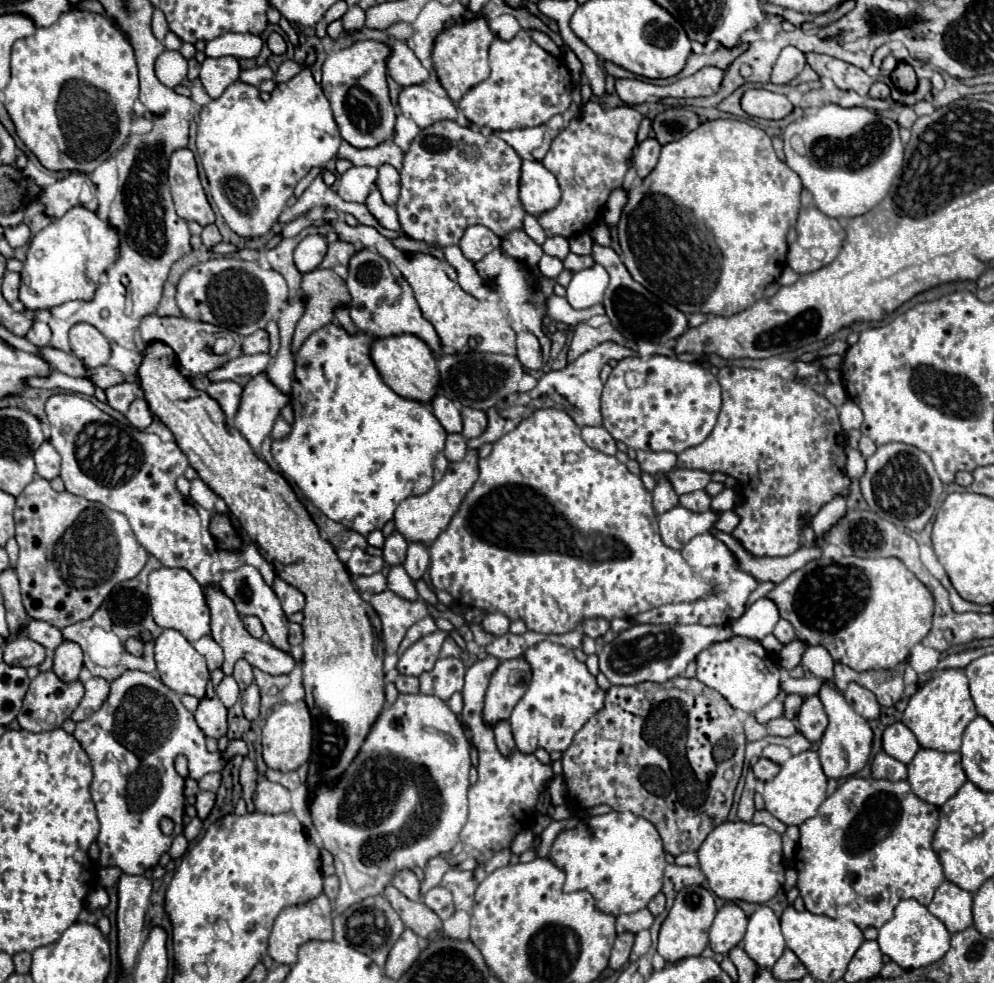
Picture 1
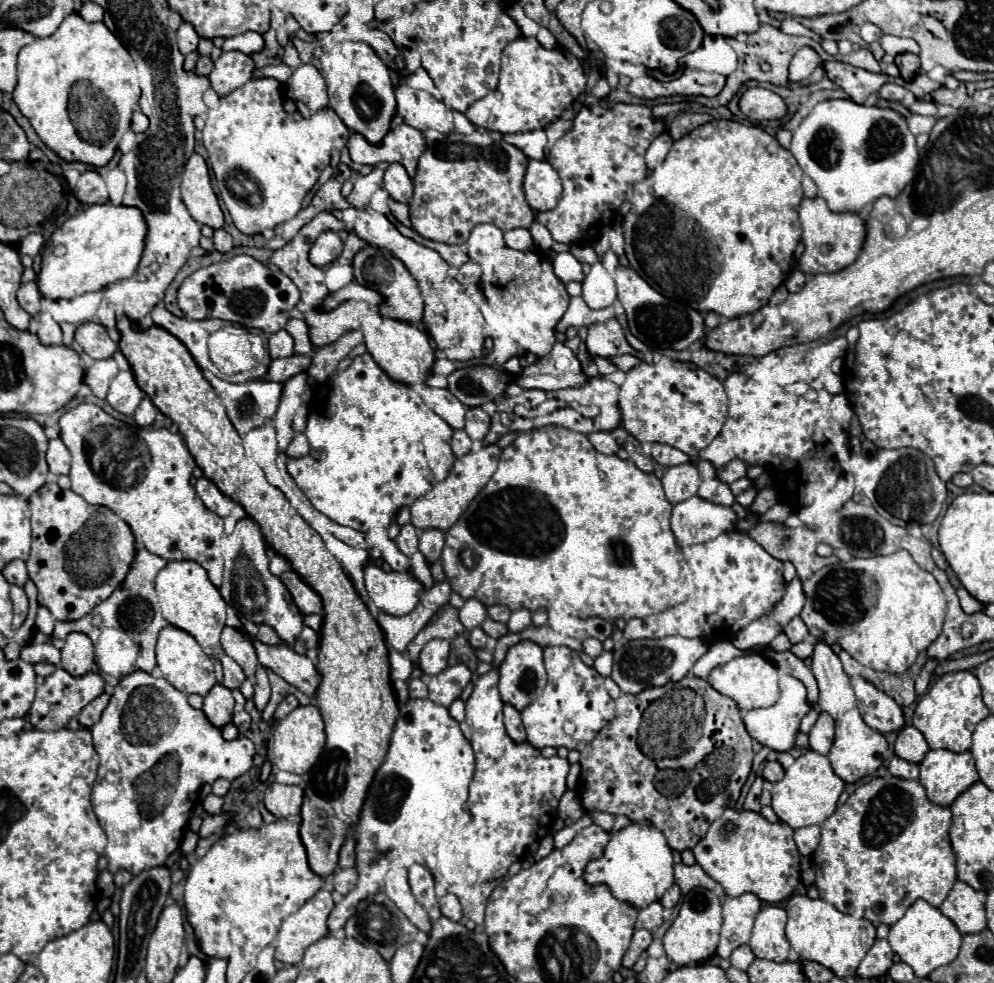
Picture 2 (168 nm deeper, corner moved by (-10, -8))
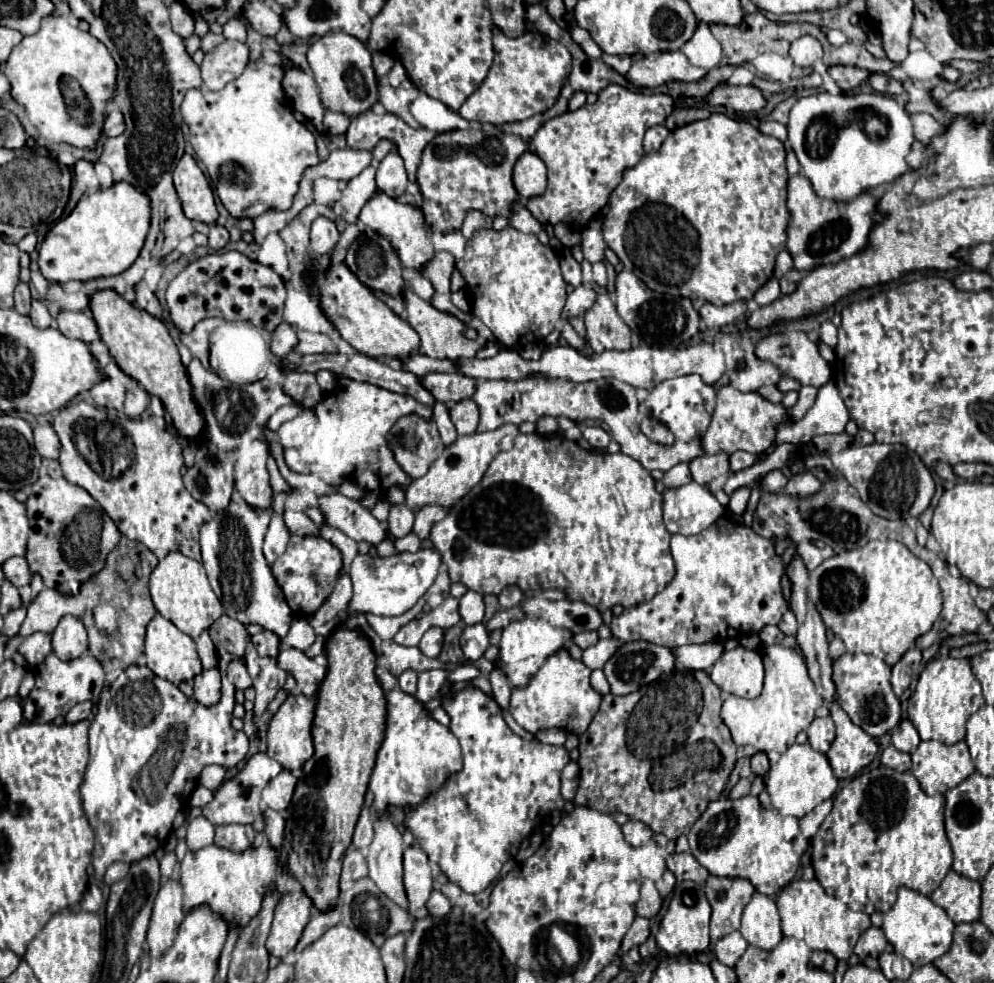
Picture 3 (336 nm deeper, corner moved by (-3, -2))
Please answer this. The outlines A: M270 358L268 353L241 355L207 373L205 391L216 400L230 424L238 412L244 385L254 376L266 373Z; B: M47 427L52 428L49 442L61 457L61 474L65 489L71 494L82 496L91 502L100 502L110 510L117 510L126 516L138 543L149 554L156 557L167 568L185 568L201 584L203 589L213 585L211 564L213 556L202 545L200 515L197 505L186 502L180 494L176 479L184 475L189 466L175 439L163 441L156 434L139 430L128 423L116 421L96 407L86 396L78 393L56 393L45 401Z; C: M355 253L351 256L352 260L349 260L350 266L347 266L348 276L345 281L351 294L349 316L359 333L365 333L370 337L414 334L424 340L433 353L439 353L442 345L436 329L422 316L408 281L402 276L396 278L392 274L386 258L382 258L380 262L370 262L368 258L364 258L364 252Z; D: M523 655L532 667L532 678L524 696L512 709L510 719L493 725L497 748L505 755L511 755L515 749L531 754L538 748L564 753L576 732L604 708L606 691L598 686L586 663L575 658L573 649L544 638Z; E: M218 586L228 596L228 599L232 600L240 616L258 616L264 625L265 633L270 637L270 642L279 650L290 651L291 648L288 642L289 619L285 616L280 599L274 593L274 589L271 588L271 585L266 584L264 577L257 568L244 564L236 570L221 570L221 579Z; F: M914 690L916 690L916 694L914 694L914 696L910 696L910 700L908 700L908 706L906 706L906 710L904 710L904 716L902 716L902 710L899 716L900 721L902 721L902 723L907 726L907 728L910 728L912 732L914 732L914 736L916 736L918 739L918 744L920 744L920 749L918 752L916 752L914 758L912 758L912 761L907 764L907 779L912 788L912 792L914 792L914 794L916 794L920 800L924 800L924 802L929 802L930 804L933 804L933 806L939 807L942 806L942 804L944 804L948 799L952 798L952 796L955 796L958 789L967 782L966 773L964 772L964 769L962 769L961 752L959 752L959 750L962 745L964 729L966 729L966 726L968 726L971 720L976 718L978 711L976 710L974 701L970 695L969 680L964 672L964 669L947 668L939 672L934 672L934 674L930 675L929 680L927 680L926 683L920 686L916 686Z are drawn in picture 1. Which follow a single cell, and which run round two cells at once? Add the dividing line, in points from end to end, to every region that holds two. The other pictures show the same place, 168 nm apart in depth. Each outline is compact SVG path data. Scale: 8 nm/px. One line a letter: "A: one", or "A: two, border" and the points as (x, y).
A: two, border (208, 381), (232, 379), (243, 385)
B: one
C: one
D: two, border (509, 720), (510, 731), (516, 748)
E: one
F: two, border (920, 747), (934, 747), (942, 751), (958, 752)

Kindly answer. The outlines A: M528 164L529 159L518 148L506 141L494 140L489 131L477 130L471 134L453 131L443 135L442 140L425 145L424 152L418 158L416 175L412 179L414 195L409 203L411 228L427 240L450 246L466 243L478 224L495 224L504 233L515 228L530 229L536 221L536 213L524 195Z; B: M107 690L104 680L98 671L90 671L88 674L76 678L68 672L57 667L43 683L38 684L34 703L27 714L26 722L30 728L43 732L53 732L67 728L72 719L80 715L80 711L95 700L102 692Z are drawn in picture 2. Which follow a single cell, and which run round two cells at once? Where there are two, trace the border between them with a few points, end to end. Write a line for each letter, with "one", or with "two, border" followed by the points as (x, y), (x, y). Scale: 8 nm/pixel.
A: one
B: one

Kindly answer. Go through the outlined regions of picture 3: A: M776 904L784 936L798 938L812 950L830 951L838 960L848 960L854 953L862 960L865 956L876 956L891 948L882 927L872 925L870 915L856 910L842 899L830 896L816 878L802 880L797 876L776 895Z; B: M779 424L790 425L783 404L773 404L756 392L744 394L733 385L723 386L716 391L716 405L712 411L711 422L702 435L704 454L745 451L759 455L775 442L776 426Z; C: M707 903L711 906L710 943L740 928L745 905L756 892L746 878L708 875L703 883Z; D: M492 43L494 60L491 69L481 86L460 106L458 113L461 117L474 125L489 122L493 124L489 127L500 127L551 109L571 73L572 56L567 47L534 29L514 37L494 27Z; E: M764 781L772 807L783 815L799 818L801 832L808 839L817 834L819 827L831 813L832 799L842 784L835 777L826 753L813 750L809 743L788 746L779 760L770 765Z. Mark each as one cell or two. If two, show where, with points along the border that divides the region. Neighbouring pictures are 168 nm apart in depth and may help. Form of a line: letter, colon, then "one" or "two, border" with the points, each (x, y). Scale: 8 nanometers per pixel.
A: two, border (871, 925), (856, 939), (853, 947), (854, 952)
B: one
C: one
D: one
E: two, border (831, 799), (827, 798), (821, 801), (799, 818)

